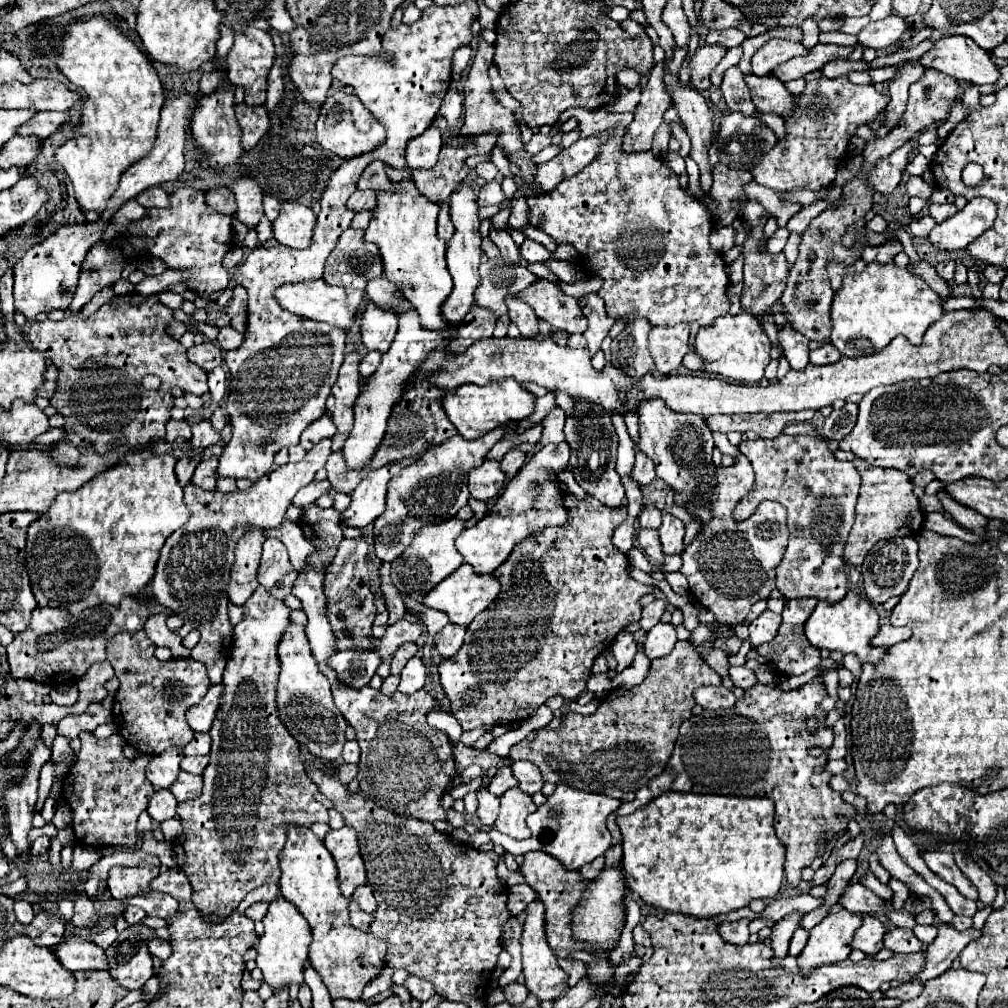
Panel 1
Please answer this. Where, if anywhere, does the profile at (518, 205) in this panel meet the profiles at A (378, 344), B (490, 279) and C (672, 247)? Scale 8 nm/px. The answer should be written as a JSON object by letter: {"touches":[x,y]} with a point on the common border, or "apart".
{"A":"apart","B":"apart","C":{"touches":[528,212]}}

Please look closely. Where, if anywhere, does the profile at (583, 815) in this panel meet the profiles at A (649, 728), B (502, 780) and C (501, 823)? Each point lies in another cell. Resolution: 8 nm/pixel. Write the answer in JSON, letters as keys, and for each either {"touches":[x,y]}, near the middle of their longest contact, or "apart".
{"A":{"touches":[583,789]},"B":"apart","C":{"touches":[527,825]}}

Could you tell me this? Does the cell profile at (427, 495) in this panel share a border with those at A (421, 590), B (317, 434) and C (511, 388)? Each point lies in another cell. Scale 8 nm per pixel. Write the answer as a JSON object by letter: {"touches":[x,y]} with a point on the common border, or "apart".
{"A":{"touches":[417,533]},"B":"apart","C":{"touches":[480,436]}}

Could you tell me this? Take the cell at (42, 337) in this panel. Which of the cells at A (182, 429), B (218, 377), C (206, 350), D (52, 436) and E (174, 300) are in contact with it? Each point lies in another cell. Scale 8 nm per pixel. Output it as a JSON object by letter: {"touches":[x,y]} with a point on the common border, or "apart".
{"A":{"touches":[164,427]},"B":{"touches":[206,381]},"C":{"touches":[194,363]},"D":{"touches":[62,438]},"E":{"touches":[163,303]}}

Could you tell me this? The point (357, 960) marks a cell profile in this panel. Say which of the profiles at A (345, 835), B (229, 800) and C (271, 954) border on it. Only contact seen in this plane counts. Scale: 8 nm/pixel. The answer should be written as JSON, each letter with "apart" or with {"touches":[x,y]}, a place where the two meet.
{"A":{"touches":[336,870]},"B":{"touches":[284,844]},"C":{"touches":[303,918]}}

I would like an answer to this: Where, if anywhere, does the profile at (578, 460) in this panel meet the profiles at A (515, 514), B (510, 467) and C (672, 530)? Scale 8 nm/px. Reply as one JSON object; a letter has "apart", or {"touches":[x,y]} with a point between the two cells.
{"A":{"touches":[570,453]},"B":"apart","C":"apart"}

